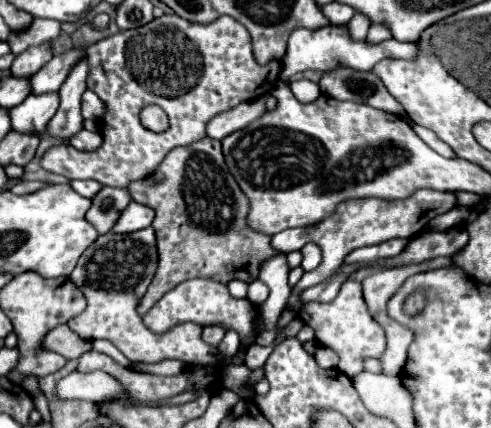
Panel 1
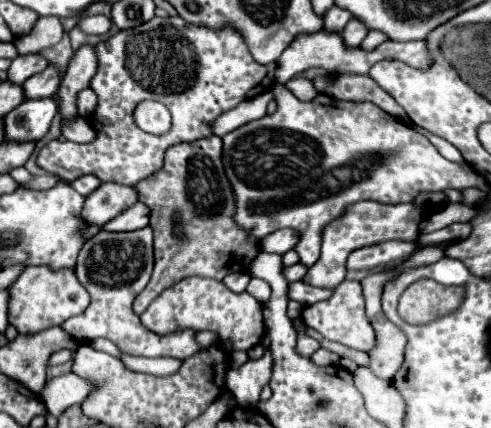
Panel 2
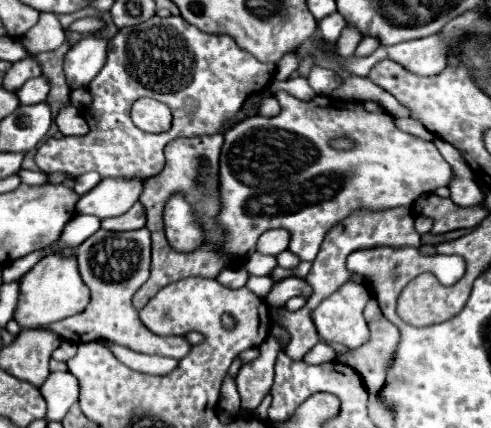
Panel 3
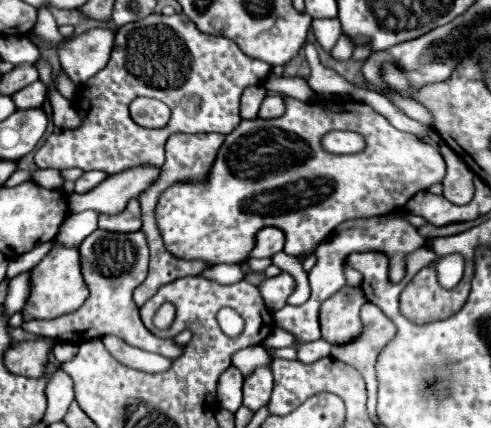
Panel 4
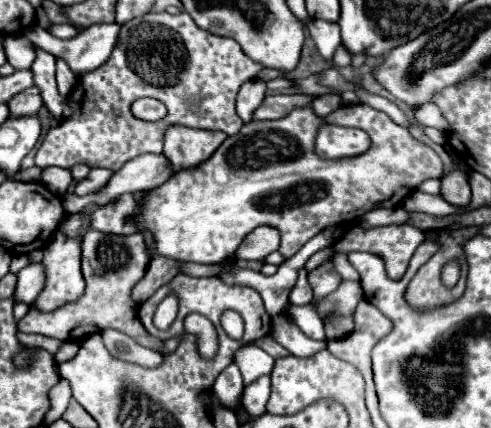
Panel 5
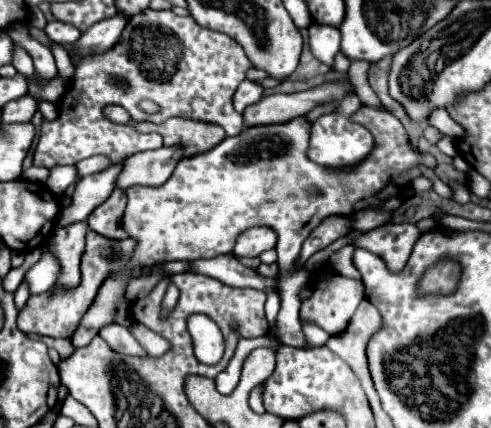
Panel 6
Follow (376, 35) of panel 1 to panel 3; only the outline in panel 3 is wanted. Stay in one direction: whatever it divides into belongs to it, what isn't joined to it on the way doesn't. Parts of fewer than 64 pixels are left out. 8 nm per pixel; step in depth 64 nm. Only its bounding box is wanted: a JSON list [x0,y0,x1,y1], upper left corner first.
[356,36,380,56]

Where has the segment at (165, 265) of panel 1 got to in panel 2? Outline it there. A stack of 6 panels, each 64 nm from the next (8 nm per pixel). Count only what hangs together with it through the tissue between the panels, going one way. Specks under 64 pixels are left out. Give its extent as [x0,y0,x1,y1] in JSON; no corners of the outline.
[134,136,260,314]

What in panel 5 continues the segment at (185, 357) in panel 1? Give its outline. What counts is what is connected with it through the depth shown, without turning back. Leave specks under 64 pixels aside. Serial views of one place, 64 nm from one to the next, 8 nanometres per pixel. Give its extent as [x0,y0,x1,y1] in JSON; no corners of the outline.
[18,230,162,352]

